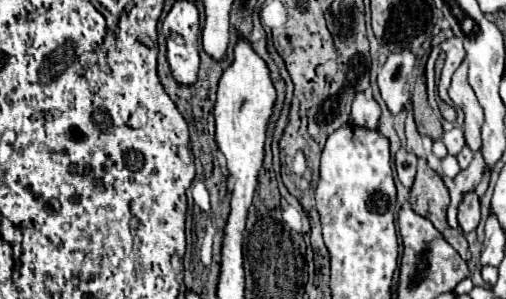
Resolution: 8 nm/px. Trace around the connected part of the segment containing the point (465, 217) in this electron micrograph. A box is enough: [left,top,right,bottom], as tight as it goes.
[458,192,480,234]

